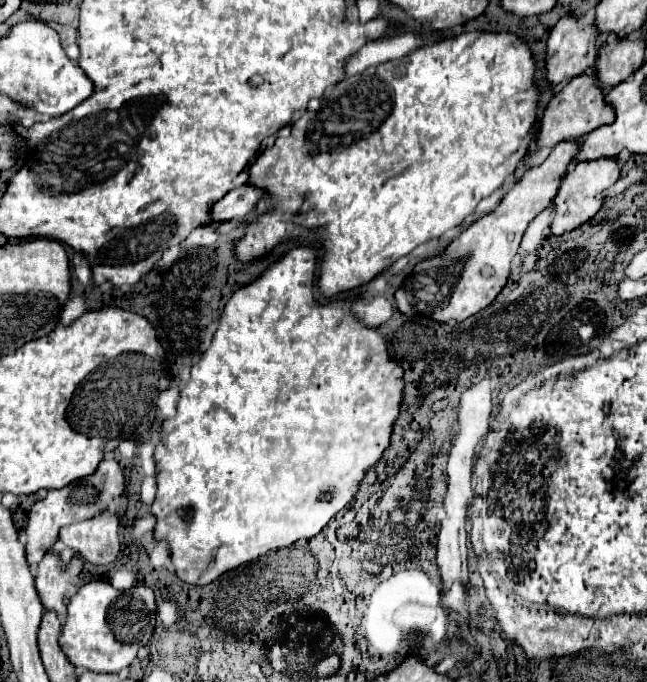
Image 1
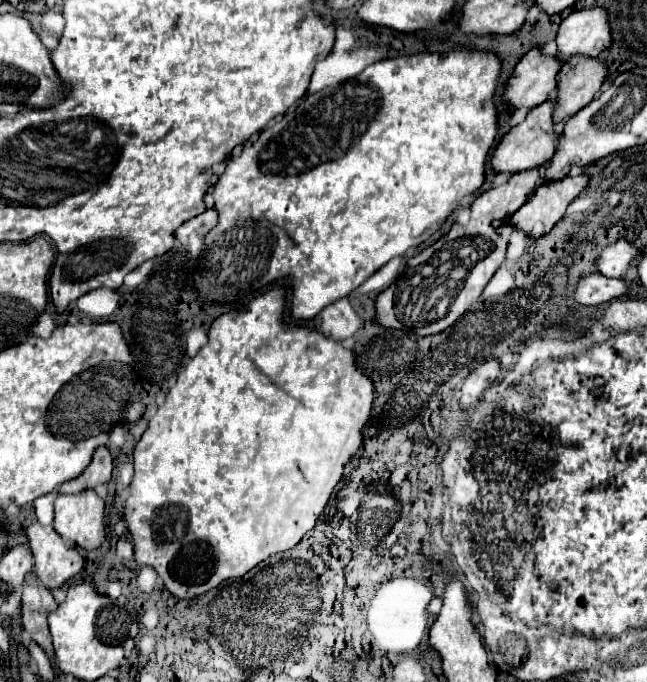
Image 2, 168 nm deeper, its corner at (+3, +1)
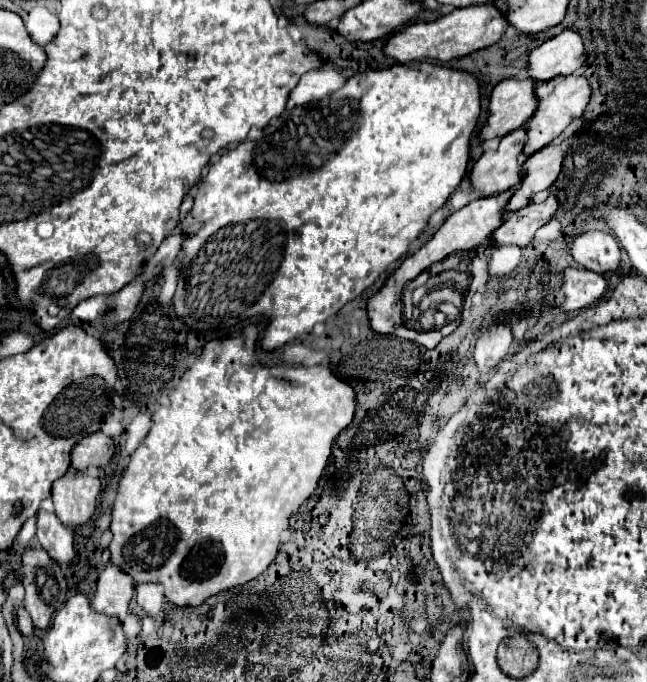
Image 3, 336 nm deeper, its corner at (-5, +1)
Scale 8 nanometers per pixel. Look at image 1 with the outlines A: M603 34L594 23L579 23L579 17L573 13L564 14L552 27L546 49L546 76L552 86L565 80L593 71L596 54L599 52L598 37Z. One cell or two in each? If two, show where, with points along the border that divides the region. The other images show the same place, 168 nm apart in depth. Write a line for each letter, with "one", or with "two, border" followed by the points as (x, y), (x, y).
A: one

